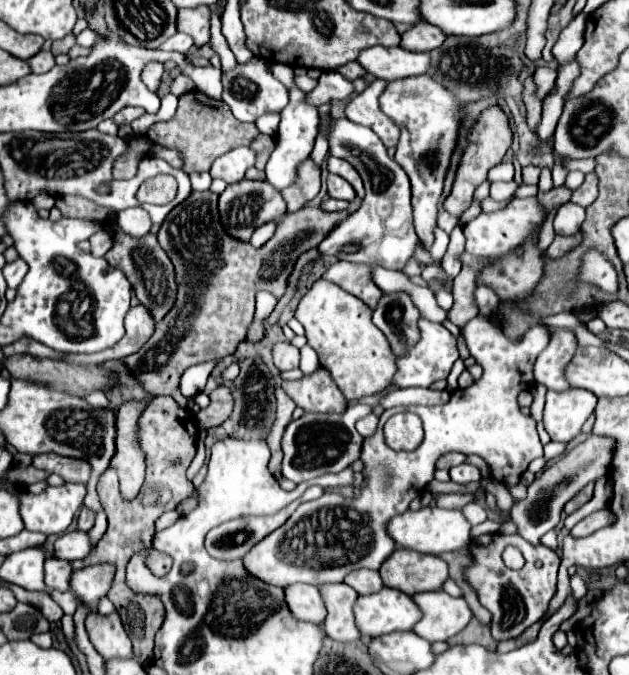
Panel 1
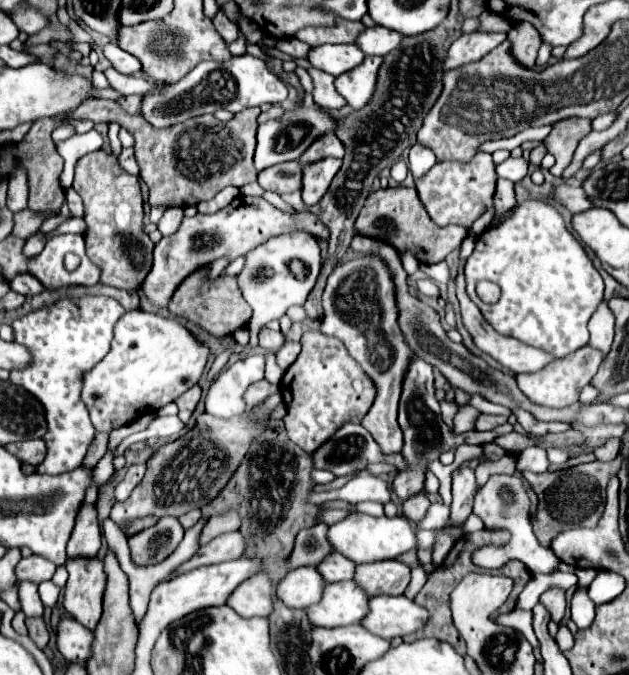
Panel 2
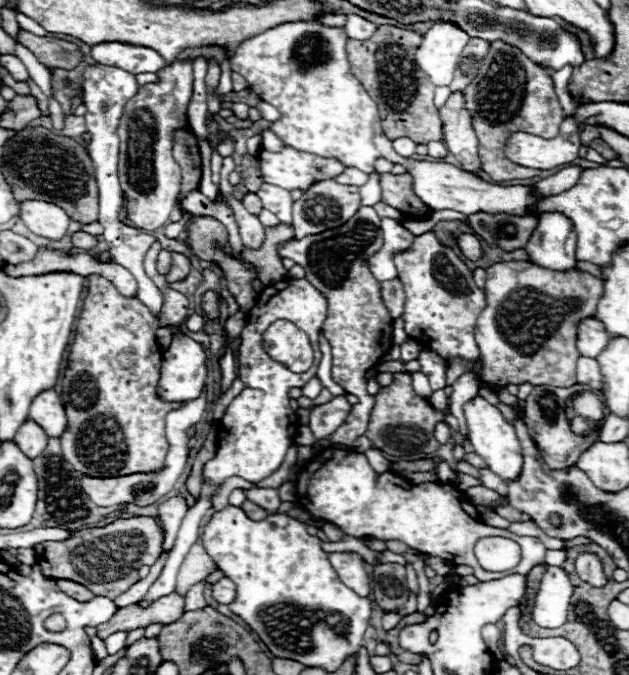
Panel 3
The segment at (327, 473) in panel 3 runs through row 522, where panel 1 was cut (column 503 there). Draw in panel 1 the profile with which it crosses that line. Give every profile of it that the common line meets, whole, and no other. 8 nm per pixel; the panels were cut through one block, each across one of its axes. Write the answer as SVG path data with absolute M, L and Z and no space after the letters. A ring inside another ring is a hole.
M476 316L474 320L470 320L464 328L462 334L466 338L468 350L470 354L476 358L476 362L482 366L482 376L466 390L456 390L452 392L452 398L448 404L444 406L406 406L406 408L392 408L386 410L380 416L380 424L374 436L364 440L362 446L362 462L366 464L364 476L366 476L366 486L362 488L360 498L342 498L340 494L334 492L326 492L322 498L312 500L312 502L304 502L296 508L296 512L274 532L270 532L262 542L258 542L244 558L244 568L250 576L270 584L270 586L290 586L296 582L302 584L314 584L314 586L322 586L326 582L342 582L342 578L350 572L350 570L358 570L358 568L372 568L378 570L380 564L394 552L394 540L388 538L386 534L386 522L408 510L408 504L420 496L424 492L424 488L430 484L430 480L434 478L434 462L446 454L446 452L462 452L462 454L478 454L480 458L486 460L490 476L504 484L506 488L512 488L520 482L520 476L526 472L528 464L542 456L542 442L538 438L536 432L536 422L530 416L524 416L520 412L518 406L518 394L522 390L530 390L530 386L534 386L534 376L532 376L532 366L534 360L538 356L538 352L542 352L546 348L546 342L550 340L550 334L544 326L536 324L534 328L530 328L522 340L508 340L504 336L502 330L494 328L490 324L488 318L484 316ZM408 410L414 412L422 418L424 424L424 440L416 450L410 452L396 452L392 448L388 448L386 440L384 440L384 424L390 416Z

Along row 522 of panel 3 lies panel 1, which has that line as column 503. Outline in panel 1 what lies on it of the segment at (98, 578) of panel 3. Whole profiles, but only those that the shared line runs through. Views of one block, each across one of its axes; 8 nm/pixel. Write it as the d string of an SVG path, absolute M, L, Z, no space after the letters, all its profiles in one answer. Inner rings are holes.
M490 106L488 110L484 110L478 116L474 126L470 128L468 146L462 152L462 158L460 158L460 164L458 164L458 170L456 170L456 178L454 178L452 190L450 190L448 198L444 200L442 208L448 214L460 218L462 212L470 206L474 190L478 188L478 184L482 184L486 180L490 168L494 168L496 164L502 162L502 158L504 158L504 154L508 152L510 146L512 146L512 130L510 130L510 124L508 124L508 114L504 114L504 110L500 106Z

